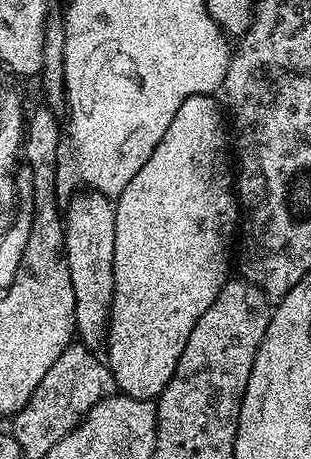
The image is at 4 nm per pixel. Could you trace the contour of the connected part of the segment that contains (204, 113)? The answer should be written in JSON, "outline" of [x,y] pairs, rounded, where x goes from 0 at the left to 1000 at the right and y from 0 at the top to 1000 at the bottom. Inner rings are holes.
{"outline":[[[621,207],[605,211],[605,220],[592,220],[592,229],[579,229],[579,237],[566,237],[566,255],[553,255],[553,272],[540,272],[540,281],[527,290],[527,298],[514,298],[514,316],[502,316],[502,325],[489,325],[489,342],[476,351],[463,351],[463,359],[450,368],[450,377],[437,377],[437,386],[424,386],[424,394],[412,394],[412,403],[395,412],[389,425],[376,427],[367,442],[367,471],[373,473],[373,551],[367,553],[367,654],[354,667],[354,710],[341,717],[341,734],[334,741],[338,789],[354,802],[354,815],[367,821],[367,843],[389,858],[418,861],[431,869],[505,871],[521,852],[540,839],[540,830],[553,830],[553,813],[566,813],[566,795],[579,786],[579,769],[592,769],[592,752],[605,752],[605,734],[617,725],[617,717],[630,708],[630,699],[643,699],[643,691],[656,691],[656,673],[669,673],[669,664],[682,664],[682,656],[695,656],[695,647],[707,638],[707,630],[720,630],[727,610],[746,599],[746,547],[740,556],[740,536],[759,529],[759,497],[772,486],[772,444],[759,431],[759,386],[756,366],[746,362],[746,329],[727,322],[727,266],[720,242],[701,235],[698,214],[688,207]]]}

